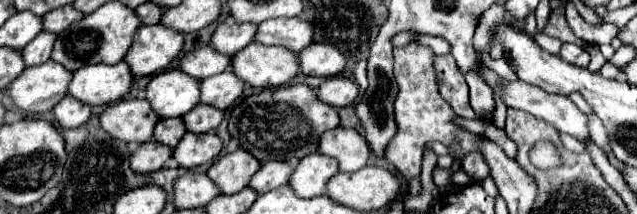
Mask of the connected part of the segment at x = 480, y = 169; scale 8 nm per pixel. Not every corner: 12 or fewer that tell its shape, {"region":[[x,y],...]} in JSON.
{"region":[[470,151],[462,169],[476,181],[490,175],[480,151]]}

